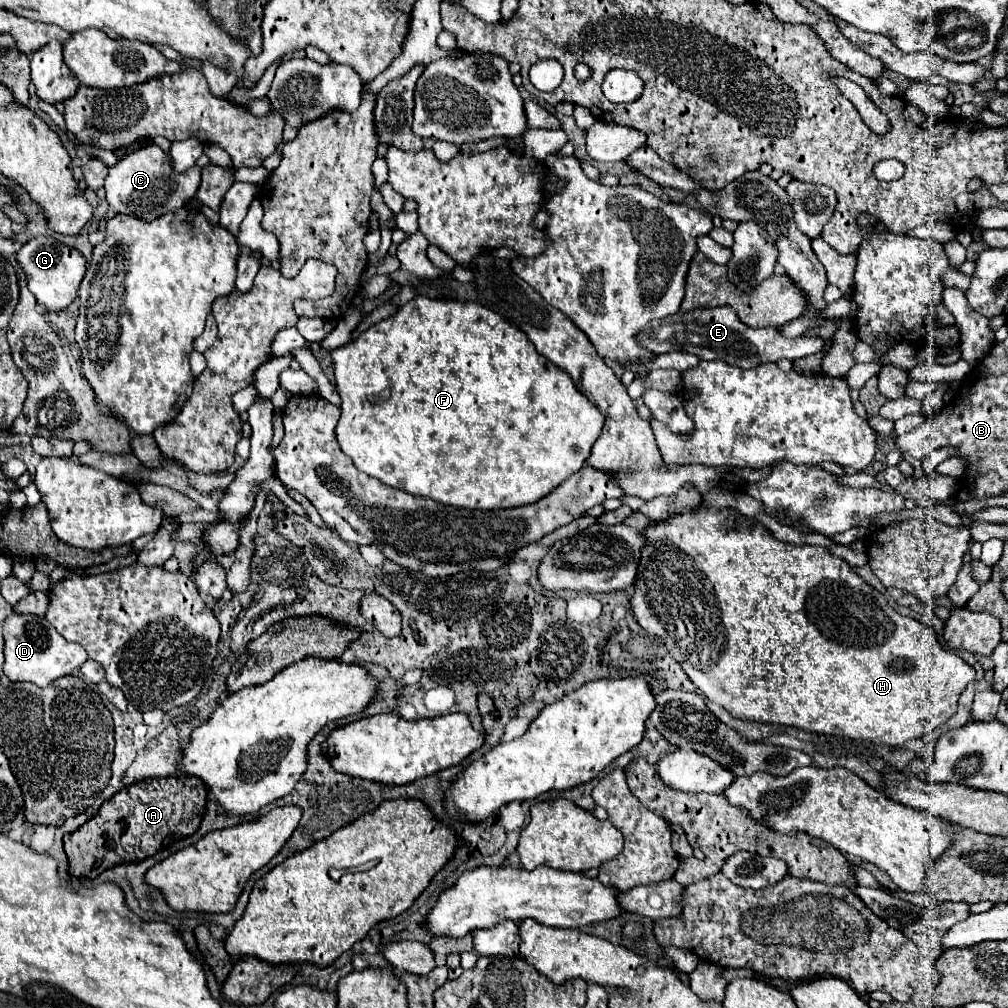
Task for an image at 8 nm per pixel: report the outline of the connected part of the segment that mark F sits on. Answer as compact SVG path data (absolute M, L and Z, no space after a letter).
M418 295L406 305L402 305L396 311L396 315L382 319L380 323L372 325L350 343L330 351L330 357L334 357L332 361L334 379L336 379L334 385L342 399L340 403L342 415L336 425L336 439L342 451L354 461L354 465L360 471L384 481L390 487L402 489L410 495L434 499L442 505L462 507L462 509L502 509L502 507L506 509L506 507L528 505L530 501L538 501L538 497L544 497L546 493L550 493L550 489L556 489L556 485L566 481L566 477L570 477L584 465L604 425L604 415L600 413L600 409L594 407L594 403L588 401L576 389L574 381L570 381L566 373L562 373L556 365L546 361L534 349L532 341L526 337L524 331L520 331L502 315L474 302Z

